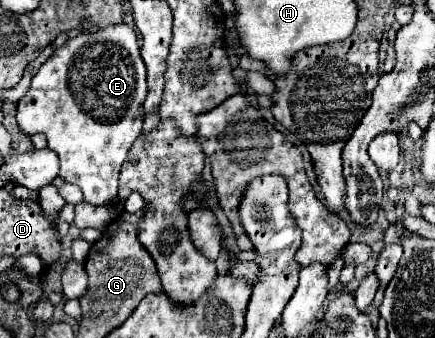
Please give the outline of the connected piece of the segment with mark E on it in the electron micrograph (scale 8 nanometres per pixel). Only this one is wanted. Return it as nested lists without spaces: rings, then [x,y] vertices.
[[[119,25],[119,27],[107,27],[107,31],[97,31],[97,33],[89,33],[89,35],[77,35],[73,39],[69,39],[65,45],[61,45],[59,49],[53,51],[53,55],[41,65],[41,69],[35,73],[35,77],[31,79],[31,87],[27,91],[27,95],[17,103],[17,123],[21,127],[21,131],[25,135],[33,135],[33,133],[43,133],[49,141],[49,149],[53,149],[59,155],[59,163],[61,163],[61,171],[59,175],[67,181],[67,183],[75,183],[81,187],[85,201],[91,205],[107,205],[113,199],[117,199],[117,175],[121,169],[121,163],[127,157],[127,151],[131,149],[133,141],[139,137],[141,133],[141,125],[143,125],[143,99],[147,95],[147,83],[145,83],[145,67],[143,67],[143,59],[139,59],[139,43],[137,43],[137,35],[129,25]]]

